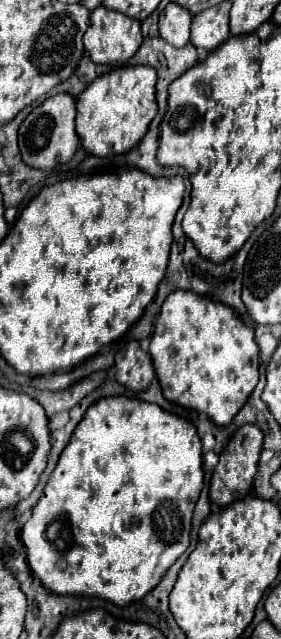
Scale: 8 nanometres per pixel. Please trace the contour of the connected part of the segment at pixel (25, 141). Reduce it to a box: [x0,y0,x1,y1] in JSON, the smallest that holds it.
[19,94,79,168]

